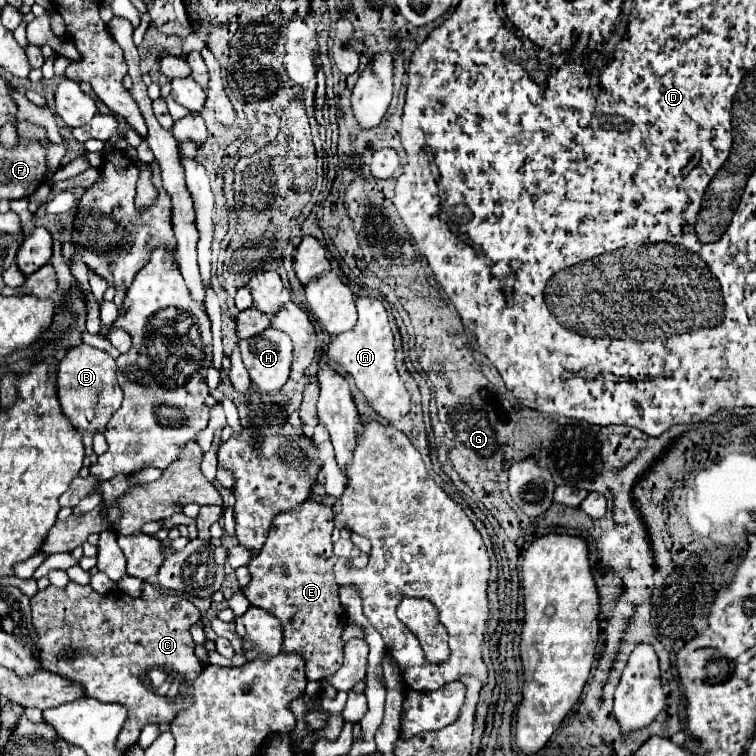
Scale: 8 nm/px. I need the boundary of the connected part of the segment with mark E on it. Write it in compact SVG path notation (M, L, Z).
M307 498L293 510L279 512L271 522L267 542L259 556L249 562L251 582L243 588L251 606L273 614L283 626L281 652L301 654L307 680L323 680L335 674L343 664L341 634L345 628L345 610L339 604L333 566L337 562L331 544L333 510Z

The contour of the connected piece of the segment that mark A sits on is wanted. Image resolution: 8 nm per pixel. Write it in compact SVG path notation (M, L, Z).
M359 298L357 300L359 320L353 330L331 336L327 346L329 360L339 364L349 376L353 376L357 388L365 396L367 404L387 422L397 422L405 414L409 414L409 394L397 374L395 368L395 348L393 348L393 332L389 328L389 318L385 306L375 298Z

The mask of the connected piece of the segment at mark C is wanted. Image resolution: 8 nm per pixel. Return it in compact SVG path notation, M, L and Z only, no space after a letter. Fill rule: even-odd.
M69 582L67 588L47 586L39 590L31 600L31 624L39 636L39 664L41 670L59 674L71 682L83 686L85 696L99 702L117 702L127 708L127 724L119 732L115 746L125 752L139 740L143 726L147 724L171 724L175 712L189 708L193 682L203 670L203 664L195 656L195 642L191 638L191 626L201 620L201 612L195 604L177 594L165 594L149 582L143 582L141 596L133 598L123 592L97 594L91 586Z

